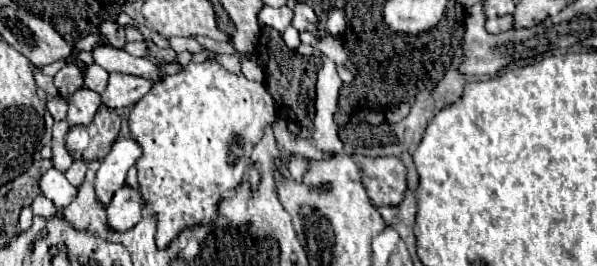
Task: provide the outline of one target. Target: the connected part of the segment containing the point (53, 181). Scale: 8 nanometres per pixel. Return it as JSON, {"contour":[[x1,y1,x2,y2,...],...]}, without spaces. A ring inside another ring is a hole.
{"contour":[[50,168,42,176,40,188,42,188,42,194,46,198,50,198,58,210,64,210,76,198,76,194,78,194,78,188,72,186,66,180,66,176,60,170,56,170,56,168]]}

